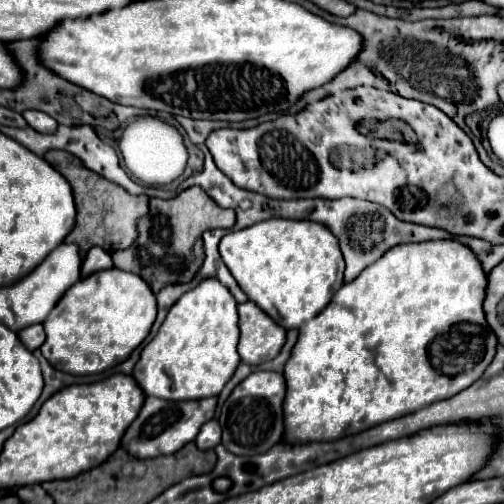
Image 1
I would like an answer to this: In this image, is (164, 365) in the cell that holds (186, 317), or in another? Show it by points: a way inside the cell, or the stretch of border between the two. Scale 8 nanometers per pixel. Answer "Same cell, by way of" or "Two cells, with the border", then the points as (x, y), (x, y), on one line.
Same cell, by way of (180, 340)

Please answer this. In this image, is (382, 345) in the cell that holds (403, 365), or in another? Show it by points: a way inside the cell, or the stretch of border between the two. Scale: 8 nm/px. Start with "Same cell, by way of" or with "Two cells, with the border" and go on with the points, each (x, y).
Same cell, by way of (393, 355)

